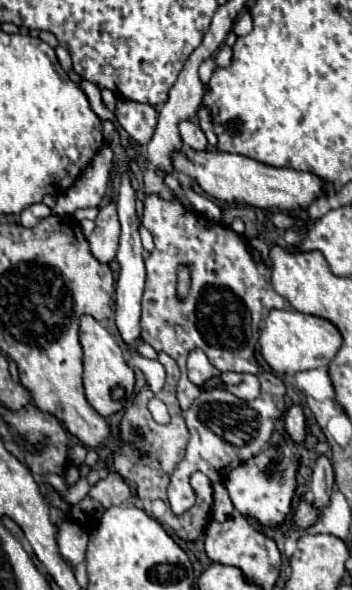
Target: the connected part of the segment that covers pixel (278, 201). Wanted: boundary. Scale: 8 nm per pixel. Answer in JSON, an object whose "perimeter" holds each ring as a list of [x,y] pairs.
{"perimeter":[[[177,148],[173,150],[171,160],[177,174],[189,176],[205,190],[205,194],[223,202],[241,202],[255,208],[297,210],[307,208],[317,196],[321,196],[323,182],[315,174],[297,172],[291,168],[273,168],[241,154],[219,152],[213,148],[201,152],[193,148]]]}

